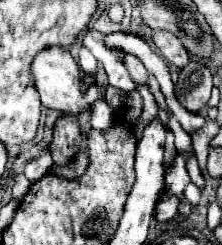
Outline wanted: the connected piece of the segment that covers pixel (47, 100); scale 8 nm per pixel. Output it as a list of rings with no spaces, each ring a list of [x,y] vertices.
[[[49,47],[45,51],[39,51],[31,69],[33,69],[33,77],[35,77],[35,87],[41,95],[41,103],[47,109],[55,109],[63,115],[81,115],[83,111],[91,111],[93,101],[99,99],[103,94],[103,90],[97,84],[83,91],[81,69],[77,67],[77,63],[69,51],[61,51],[59,47]]]

